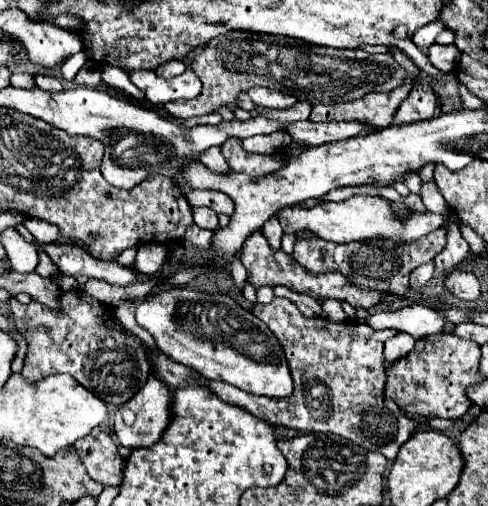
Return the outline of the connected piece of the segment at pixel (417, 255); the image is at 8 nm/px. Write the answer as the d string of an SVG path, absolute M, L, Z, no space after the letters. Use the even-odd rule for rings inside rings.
M434 230L422 242L414 242L410 246L394 246L392 242L350 242L350 244L336 244L336 242L312 242L312 240L296 240L292 258L304 266L310 274L326 274L326 272L340 272L348 278L350 284L366 290L376 290L380 294L394 294L402 296L408 290L408 276L414 268L430 262L446 244L446 230Z

